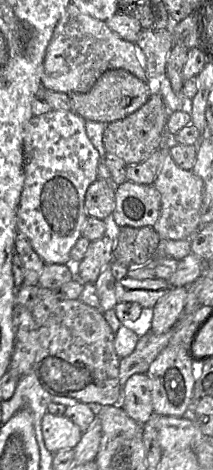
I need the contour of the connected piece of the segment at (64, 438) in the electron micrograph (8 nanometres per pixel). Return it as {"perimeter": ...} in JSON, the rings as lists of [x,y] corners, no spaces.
{"perimeter":[[[46,412],[41,430],[46,448],[53,454],[65,449],[74,449],[83,432],[65,415],[57,416]]]}

